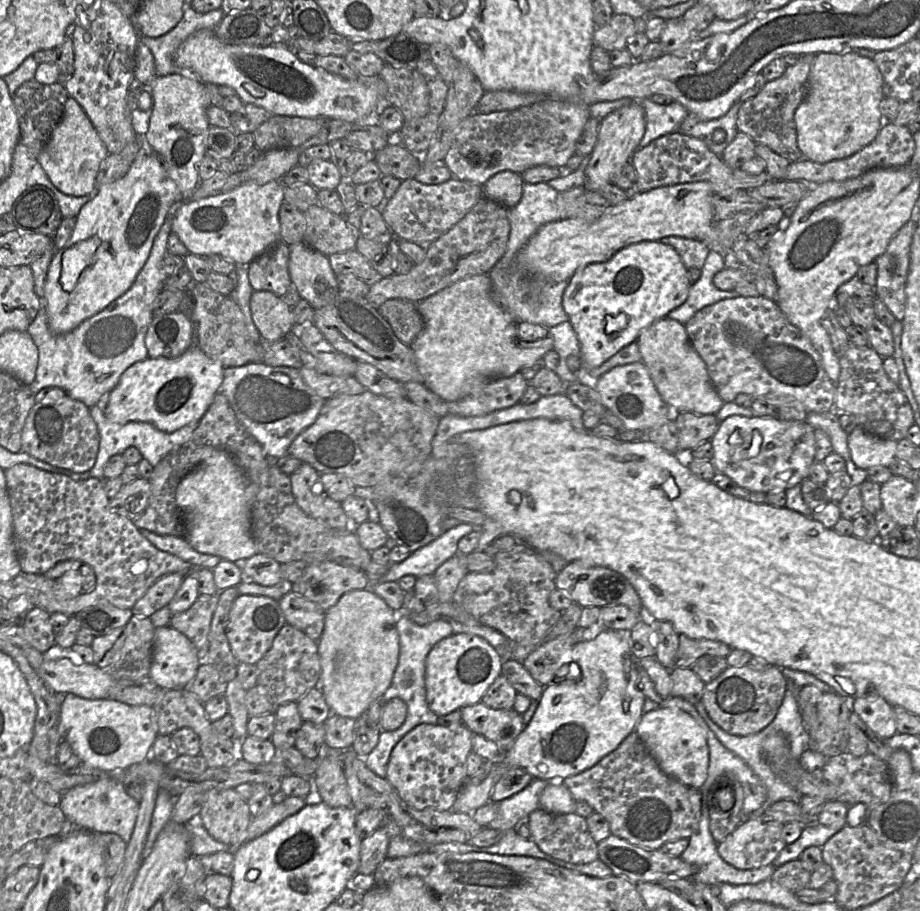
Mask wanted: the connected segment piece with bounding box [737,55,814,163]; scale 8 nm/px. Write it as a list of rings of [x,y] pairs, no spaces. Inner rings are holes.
[[[802,55],[800,61],[788,66],[784,74],[775,80],[767,82],[762,90],[739,108],[737,128],[757,144],[763,144],[791,163],[802,159],[798,147],[794,114],[807,93],[807,84],[814,55]]]

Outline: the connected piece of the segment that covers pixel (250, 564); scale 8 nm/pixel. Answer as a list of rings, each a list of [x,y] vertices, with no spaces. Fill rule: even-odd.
[[[257,552],[248,559],[240,559],[235,563],[242,570],[242,581],[273,586],[284,580],[280,563],[262,553]]]

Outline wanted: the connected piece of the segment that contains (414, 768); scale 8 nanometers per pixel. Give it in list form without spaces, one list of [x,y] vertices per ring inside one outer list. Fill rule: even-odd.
[[[419,724],[394,746],[385,778],[417,810],[450,810],[467,782],[466,759],[472,751],[472,736],[473,732],[464,724]]]

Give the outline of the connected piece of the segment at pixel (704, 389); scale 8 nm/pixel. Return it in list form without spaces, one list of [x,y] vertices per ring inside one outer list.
[[[664,317],[641,331],[637,344],[642,362],[661,398],[676,413],[692,412],[697,415],[716,415],[724,402],[708,374],[707,365],[691,345],[685,325]]]

